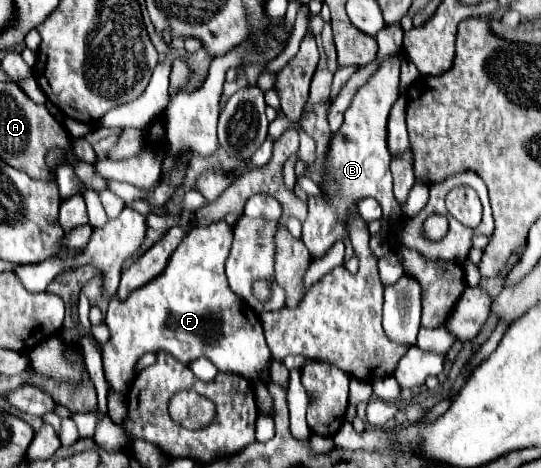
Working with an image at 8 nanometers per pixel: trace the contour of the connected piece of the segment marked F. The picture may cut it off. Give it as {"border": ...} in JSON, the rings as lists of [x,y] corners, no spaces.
{"border":[[[214,222],[208,226],[196,226],[188,232],[188,236],[182,240],[182,244],[174,250],[166,270],[150,284],[154,290],[148,290],[146,286],[134,290],[126,302],[118,302],[118,296],[114,296],[108,304],[106,312],[106,326],[110,328],[110,342],[104,344],[104,372],[106,378],[112,384],[114,392],[126,394],[130,388],[130,382],[134,380],[134,364],[138,358],[146,352],[166,352],[174,356],[182,364],[190,364],[192,360],[206,356],[220,372],[232,372],[246,378],[258,378],[264,384],[270,384],[270,350],[264,340],[262,324],[258,322],[258,316],[230,290],[224,264],[230,254],[232,246],[232,228],[226,222]]]}

